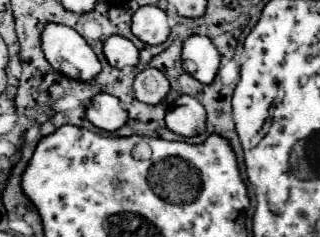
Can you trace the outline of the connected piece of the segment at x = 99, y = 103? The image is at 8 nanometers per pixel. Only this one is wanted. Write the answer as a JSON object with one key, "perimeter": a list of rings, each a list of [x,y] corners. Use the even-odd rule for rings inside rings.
{"perimeter":[[[97,94],[87,108],[87,118],[95,128],[105,132],[115,132],[129,120],[127,110],[111,94]]]}

